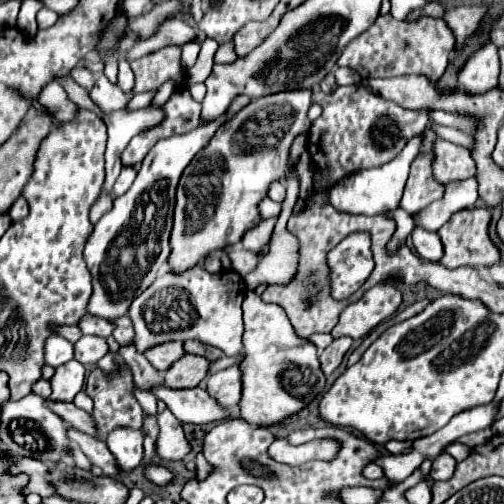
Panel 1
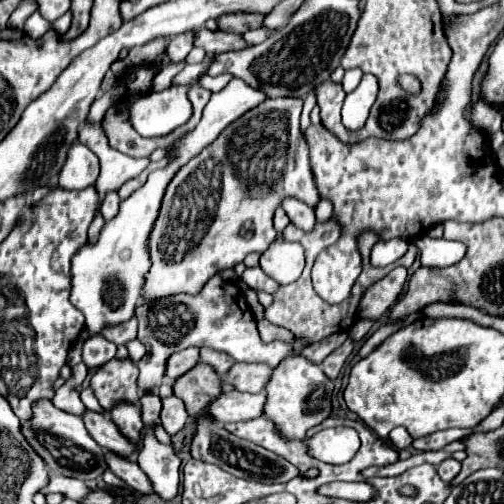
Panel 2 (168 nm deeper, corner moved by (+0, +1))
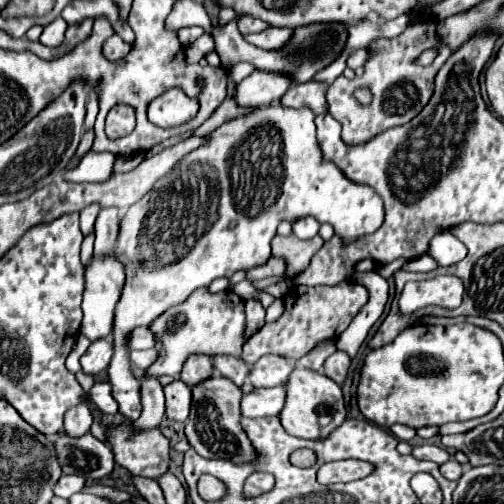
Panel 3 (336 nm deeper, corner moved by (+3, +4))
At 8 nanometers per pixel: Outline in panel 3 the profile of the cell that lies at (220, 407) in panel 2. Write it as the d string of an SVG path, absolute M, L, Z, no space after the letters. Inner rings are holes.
M284 386L258 388L252 394L244 394L242 414L244 416L278 416L284 408L284 400L286 400Z

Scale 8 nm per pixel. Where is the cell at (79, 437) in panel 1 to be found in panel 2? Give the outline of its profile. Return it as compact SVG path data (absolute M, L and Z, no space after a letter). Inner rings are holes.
M107 453L105 455L107 459L107 467L121 479L125 481L131 489L139 491L139 493L151 493L151 483L147 481L145 473L139 469L139 465L131 459L125 459L125 457L117 457L117 453Z

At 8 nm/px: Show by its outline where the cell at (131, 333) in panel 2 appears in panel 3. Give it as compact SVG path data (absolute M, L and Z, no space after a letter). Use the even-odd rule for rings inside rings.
M140 328L140 330L134 330L134 332L132 332L132 342L130 342L132 350L154 348L154 344L156 344L156 338L154 338L152 330L148 330L148 328Z

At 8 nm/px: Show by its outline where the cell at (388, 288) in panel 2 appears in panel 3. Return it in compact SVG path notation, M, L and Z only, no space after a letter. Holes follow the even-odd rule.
M424 254L414 260L406 261L402 269L409 272L430 272L430 270L434 270L436 266L438 266L438 264L436 264L428 254Z

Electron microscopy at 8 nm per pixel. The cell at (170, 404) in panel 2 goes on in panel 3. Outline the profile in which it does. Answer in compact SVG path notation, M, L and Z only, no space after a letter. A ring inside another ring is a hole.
M174 380L164 386L166 394L166 416L176 422L184 422L190 414L192 404L192 390L182 380Z

